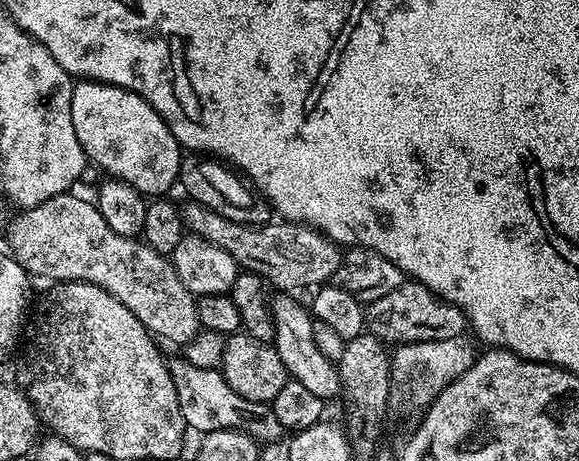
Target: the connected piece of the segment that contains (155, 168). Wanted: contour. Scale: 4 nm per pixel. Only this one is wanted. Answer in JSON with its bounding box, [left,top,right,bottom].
[72,80,184,196]

